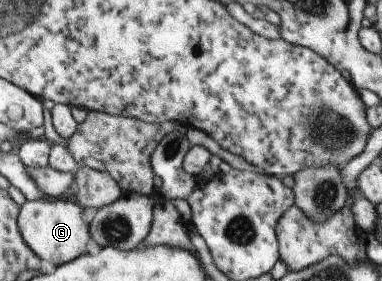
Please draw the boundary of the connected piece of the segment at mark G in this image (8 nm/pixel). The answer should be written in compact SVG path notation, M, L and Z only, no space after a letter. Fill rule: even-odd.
M42 197L26 200L20 206L20 231L22 238L38 259L60 265L86 254L86 243L90 239L89 223L82 219L82 207L63 197Z

